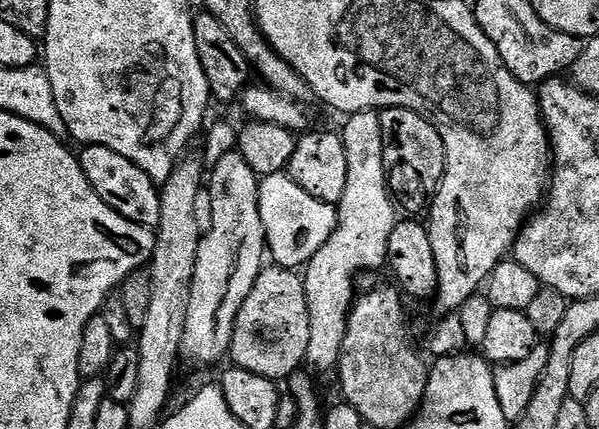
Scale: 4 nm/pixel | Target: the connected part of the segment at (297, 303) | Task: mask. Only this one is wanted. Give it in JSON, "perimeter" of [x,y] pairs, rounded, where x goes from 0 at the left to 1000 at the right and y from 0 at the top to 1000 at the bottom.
{"perimeter":[[[447,618],[429,643],[422,681],[409,690],[409,709],[402,709],[402,727],[396,732],[384,841],[404,862],[429,867],[454,886],[479,886],[501,860],[499,851],[511,846],[514,821],[516,709],[506,650],[491,627]]]}

